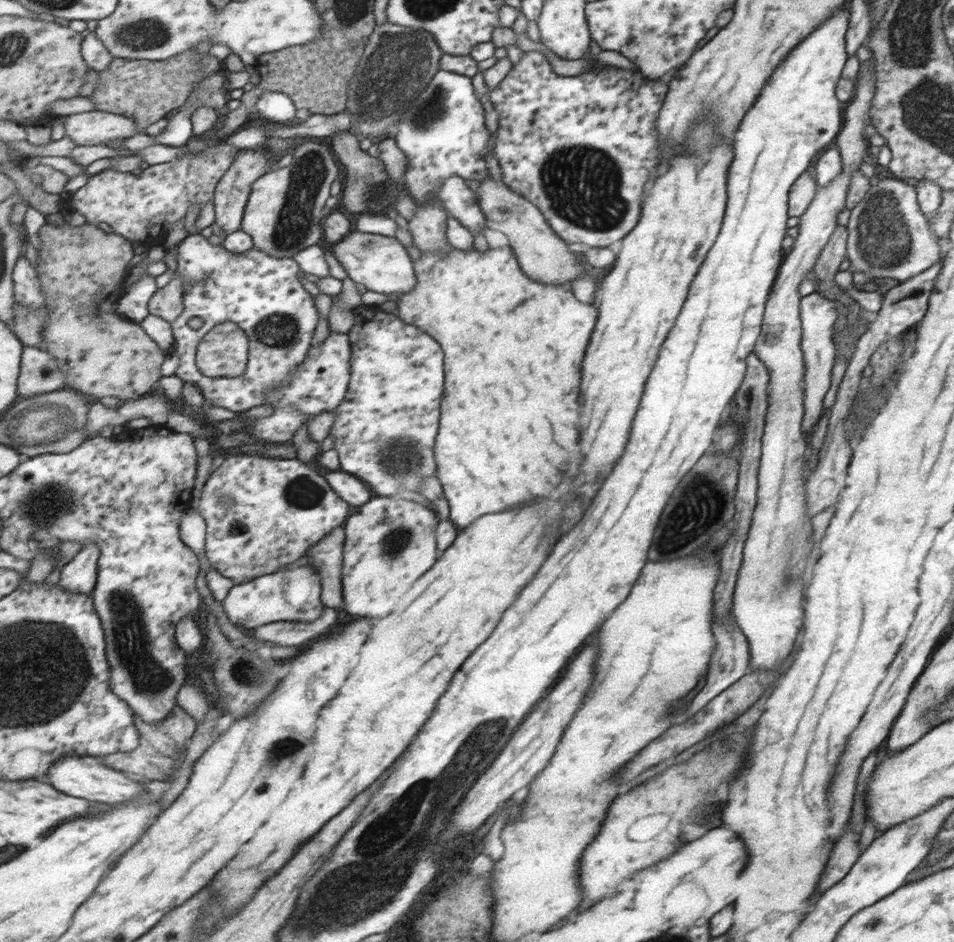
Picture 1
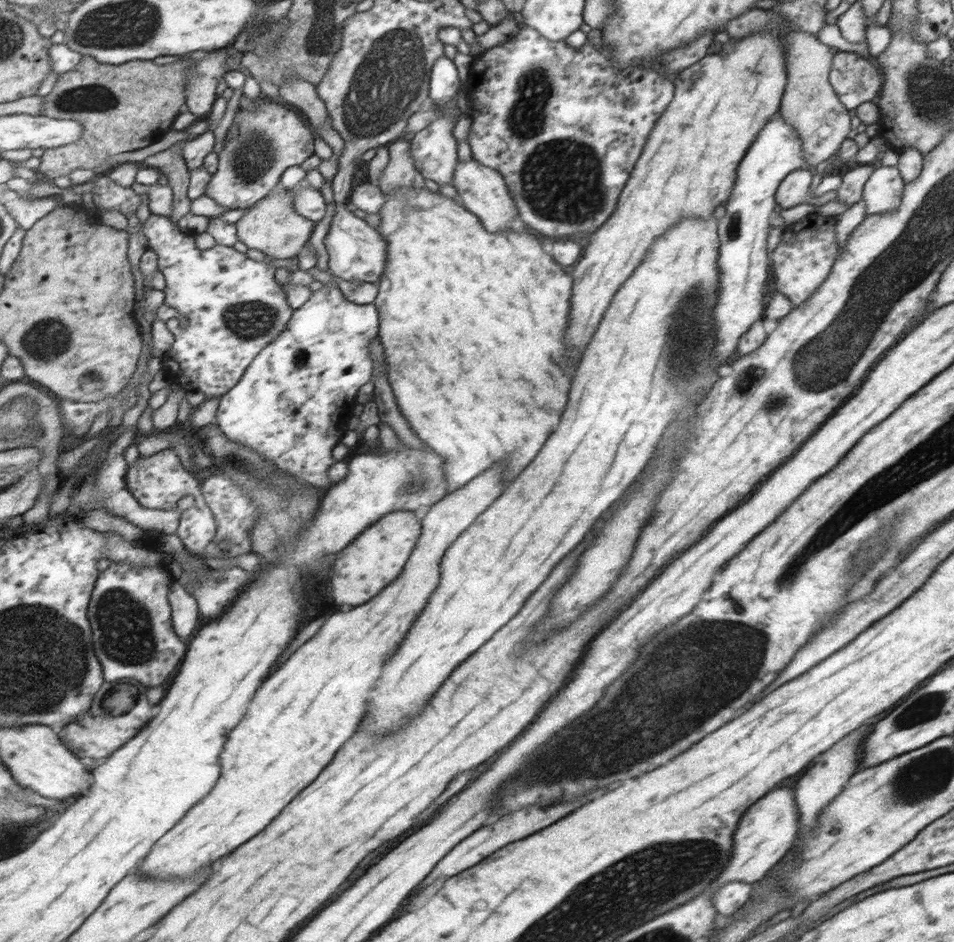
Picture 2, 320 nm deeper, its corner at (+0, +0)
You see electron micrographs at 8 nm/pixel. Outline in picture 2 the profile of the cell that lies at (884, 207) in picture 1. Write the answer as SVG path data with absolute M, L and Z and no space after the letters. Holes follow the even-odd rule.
M880 166L872 170L871 175L865 181L860 198L865 203L866 214L888 213L900 208L901 196L903 196L904 182L896 166Z

